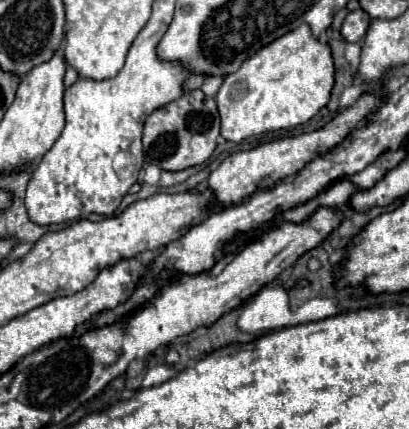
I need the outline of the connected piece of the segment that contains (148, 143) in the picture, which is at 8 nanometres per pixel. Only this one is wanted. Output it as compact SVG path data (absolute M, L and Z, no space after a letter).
M191 90L185 92L179 100L173 100L167 106L155 110L145 120L143 130L145 162L171 172L199 166L207 162L209 156L213 154L217 138L219 138L219 112L215 100L205 96L201 90Z

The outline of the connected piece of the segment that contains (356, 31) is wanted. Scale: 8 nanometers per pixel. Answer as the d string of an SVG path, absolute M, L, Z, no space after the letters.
M361 8L353 10L353 12L347 14L347 18L341 26L341 36L343 36L345 42L359 42L359 40L363 40L367 26L369 26L367 12L363 12Z

